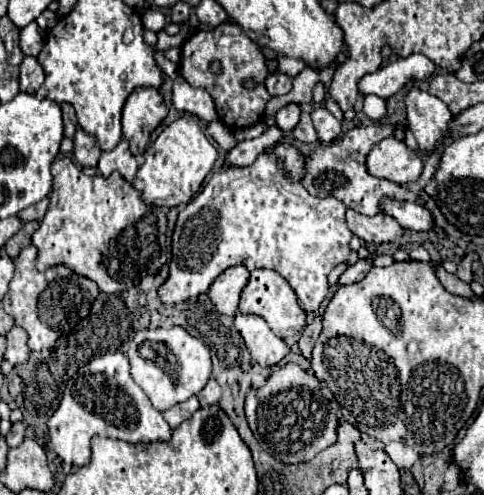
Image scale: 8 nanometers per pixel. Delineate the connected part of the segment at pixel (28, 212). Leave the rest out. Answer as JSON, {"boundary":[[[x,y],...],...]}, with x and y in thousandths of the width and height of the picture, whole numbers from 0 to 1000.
{"boundary":[[[91,400],[91,404],[74,408],[70,416],[58,416],[54,424],[45,424],[45,428],[37,432],[37,440],[41,440],[45,448],[87,444],[87,440],[91,440],[91,432],[95,432],[95,424],[99,424],[99,412],[103,412],[103,404],[99,404],[99,400]]]}

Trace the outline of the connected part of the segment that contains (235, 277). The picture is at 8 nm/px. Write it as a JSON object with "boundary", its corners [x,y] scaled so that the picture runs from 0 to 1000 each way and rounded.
{"boundary":[[[479,537],[463,545],[434,578],[434,606],[455,634],[483,634],[492,622],[492,602],[517,562],[508,537]]]}

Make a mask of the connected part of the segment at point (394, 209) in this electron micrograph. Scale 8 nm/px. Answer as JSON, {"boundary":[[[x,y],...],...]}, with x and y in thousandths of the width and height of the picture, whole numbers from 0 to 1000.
{"boundary":[[[789,404],[789,424],[822,444],[822,453],[839,465],[880,469],[897,453],[893,428],[884,428],[868,412],[851,408],[822,408],[822,404]]]}

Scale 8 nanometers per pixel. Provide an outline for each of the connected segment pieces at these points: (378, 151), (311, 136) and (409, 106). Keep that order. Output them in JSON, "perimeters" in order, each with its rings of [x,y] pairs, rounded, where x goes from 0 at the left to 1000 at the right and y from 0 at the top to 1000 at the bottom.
{"perimeters":[[[[798,279],[777,291],[756,323],[760,347],[777,360],[798,360],[818,372],[843,372],[864,364],[876,335],[876,315],[839,299],[818,279]]],[[[624,226],[624,238],[616,246],[616,255],[603,263],[603,275],[616,283],[616,287],[653,287],[657,275],[653,275],[653,263],[645,255],[645,238],[636,226]]],[[[851,178],[839,190],[839,222],[847,267],[855,271],[868,303],[897,307],[909,291],[917,291],[934,230],[909,198]]]]}

